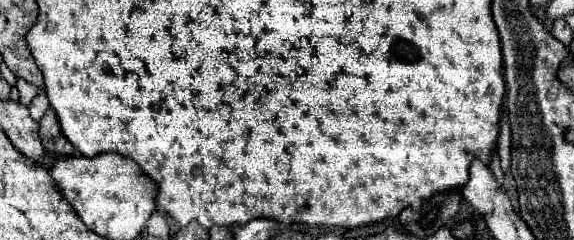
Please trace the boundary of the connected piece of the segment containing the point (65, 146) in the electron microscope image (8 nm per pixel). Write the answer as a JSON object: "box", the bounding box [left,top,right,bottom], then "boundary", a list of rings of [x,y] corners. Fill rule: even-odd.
{"box":[40,108,76,156],"boundary":[[[52,108],[40,118],[40,138],[42,138],[42,146],[50,154],[56,154],[56,156],[74,156],[74,152],[76,152],[74,146],[64,138]]]}

